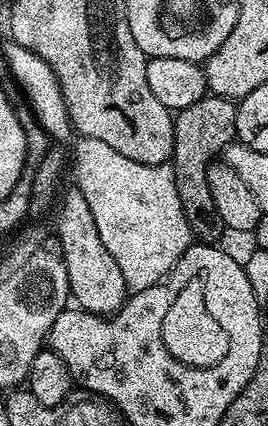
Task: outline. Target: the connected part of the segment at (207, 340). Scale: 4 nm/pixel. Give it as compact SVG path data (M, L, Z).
M191 281L177 303L169 303L161 319L161 337L165 353L175 363L187 365L193 371L215 371L221 363L231 359L231 333L225 327L215 327L215 321L211 321L211 317L207 315L207 305L203 305L199 285L195 281Z

